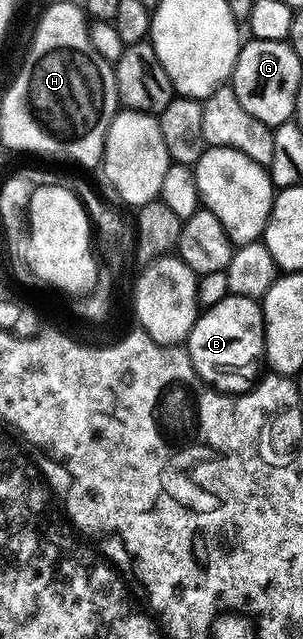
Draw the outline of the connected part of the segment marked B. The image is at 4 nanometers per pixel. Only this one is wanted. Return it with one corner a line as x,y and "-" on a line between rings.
228,295
221,303
203,309
189,331
185,348
200,379
212,389
232,395
246,393
256,384
259,364
265,361
262,304
254,297

